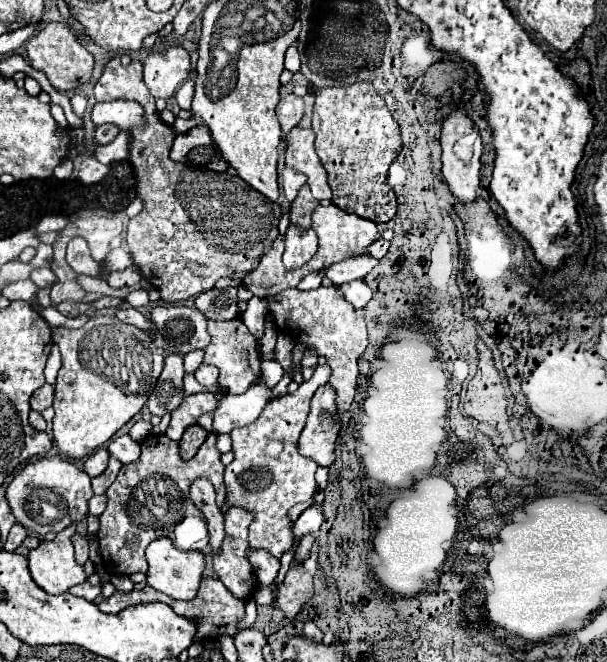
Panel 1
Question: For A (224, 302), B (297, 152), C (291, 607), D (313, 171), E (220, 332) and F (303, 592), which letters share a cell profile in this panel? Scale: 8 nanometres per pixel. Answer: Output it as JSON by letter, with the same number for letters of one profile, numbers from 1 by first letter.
{"A":1,"B":2,"C":3,"D":2,"E":4,"F":3}

